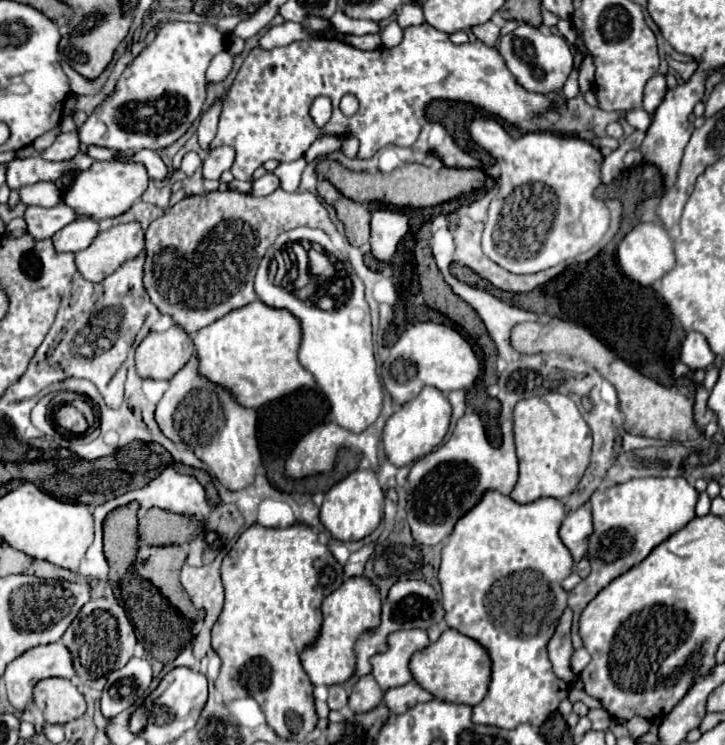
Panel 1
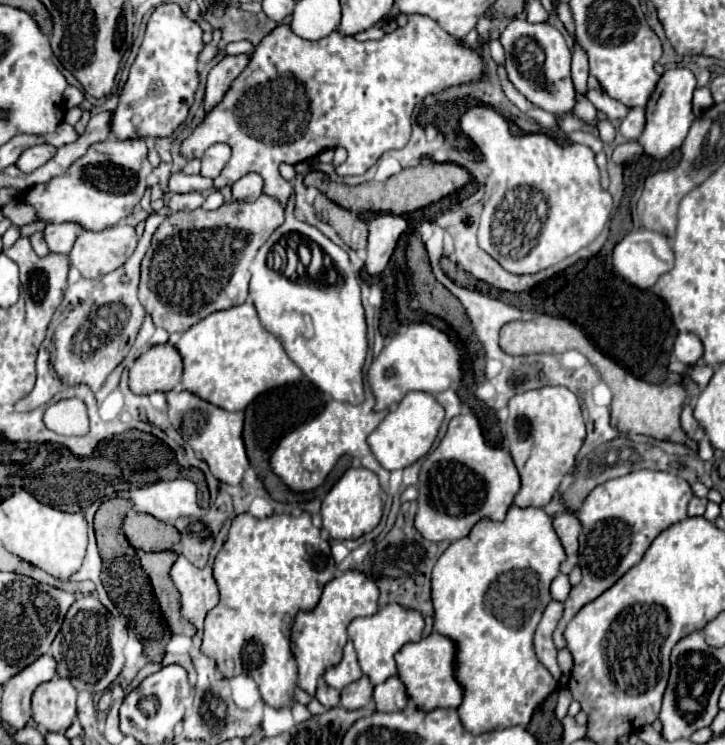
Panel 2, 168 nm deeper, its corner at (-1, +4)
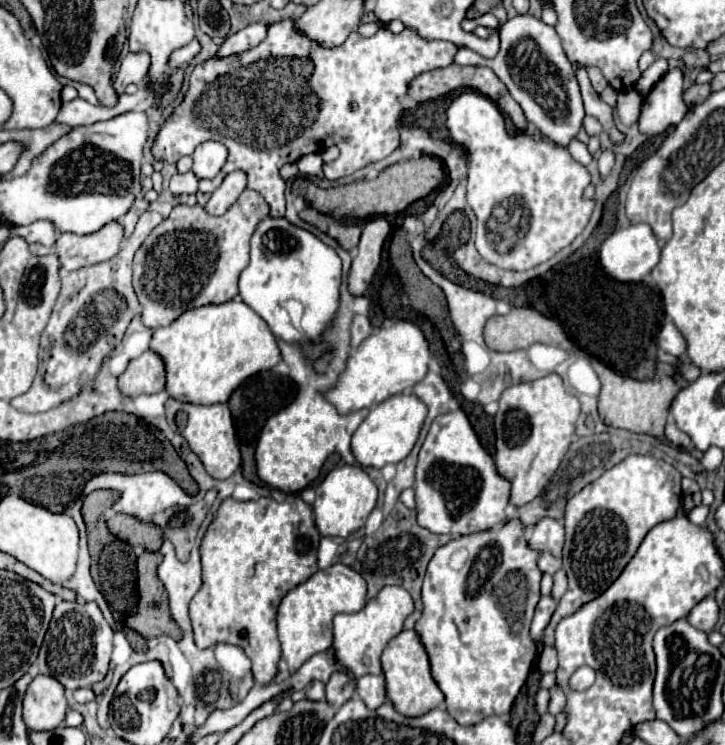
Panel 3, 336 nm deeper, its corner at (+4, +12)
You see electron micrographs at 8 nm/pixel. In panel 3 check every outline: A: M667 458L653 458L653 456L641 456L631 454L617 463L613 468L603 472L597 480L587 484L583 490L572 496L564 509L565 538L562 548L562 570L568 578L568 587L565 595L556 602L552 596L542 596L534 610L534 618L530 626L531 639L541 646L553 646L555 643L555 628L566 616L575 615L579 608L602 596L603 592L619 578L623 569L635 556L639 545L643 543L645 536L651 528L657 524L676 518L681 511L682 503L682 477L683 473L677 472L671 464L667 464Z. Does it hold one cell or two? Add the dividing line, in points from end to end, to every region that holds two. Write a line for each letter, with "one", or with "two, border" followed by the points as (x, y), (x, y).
A: two, border (557, 602), (543, 630), (541, 643)

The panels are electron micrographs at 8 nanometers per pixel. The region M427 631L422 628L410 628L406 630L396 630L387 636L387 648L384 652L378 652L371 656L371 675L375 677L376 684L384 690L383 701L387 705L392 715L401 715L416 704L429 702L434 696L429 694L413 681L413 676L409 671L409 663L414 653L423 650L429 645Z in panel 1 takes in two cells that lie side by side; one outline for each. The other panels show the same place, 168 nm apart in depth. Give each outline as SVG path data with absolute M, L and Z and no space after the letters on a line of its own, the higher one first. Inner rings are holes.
M422 628L396 630L387 636L387 648L371 656L371 675L381 690L403 686L413 681L409 663L414 653L429 645L427 631Z
M414 681L403 684L403 686L389 688L389 690L384 691L383 695L383 701L392 715L401 715L416 704L429 702L433 699L432 694L423 690Z

